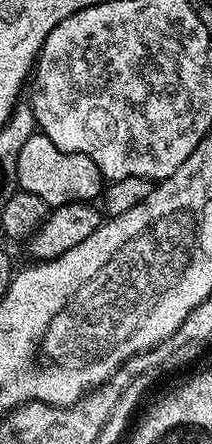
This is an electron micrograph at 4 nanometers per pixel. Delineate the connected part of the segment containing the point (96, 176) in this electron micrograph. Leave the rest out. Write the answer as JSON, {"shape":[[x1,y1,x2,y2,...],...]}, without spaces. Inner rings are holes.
{"shape":[[41,134,32,135,28,142,24,142,16,162,16,174,21,191,36,194,36,198,44,198,44,202,51,206,93,201,104,188,103,174,92,158,60,150]]}

